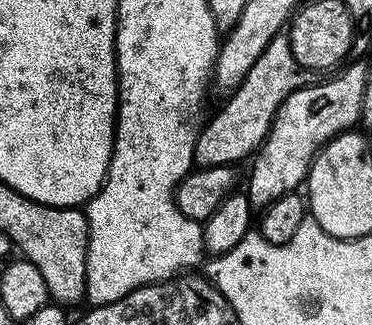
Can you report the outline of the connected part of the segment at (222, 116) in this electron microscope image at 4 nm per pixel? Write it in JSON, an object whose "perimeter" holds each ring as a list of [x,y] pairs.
{"perimeter":[[[281,30],[275,34],[239,87],[231,93],[231,99],[203,129],[199,129],[194,141],[194,166],[197,169],[234,166],[246,156],[251,157],[264,143],[274,117],[287,96],[314,84],[315,80],[313,71],[302,67],[294,59],[288,32]]]}

